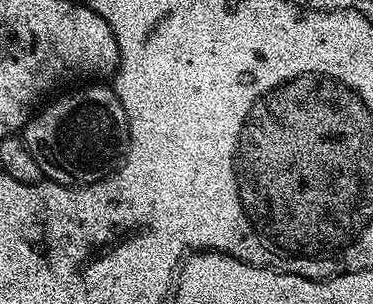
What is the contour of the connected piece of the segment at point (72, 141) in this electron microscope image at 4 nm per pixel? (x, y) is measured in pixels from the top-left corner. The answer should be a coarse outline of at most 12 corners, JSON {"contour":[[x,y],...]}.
{"contour":[[106,84],[47,101],[20,134],[43,179],[113,174],[128,116]]}

